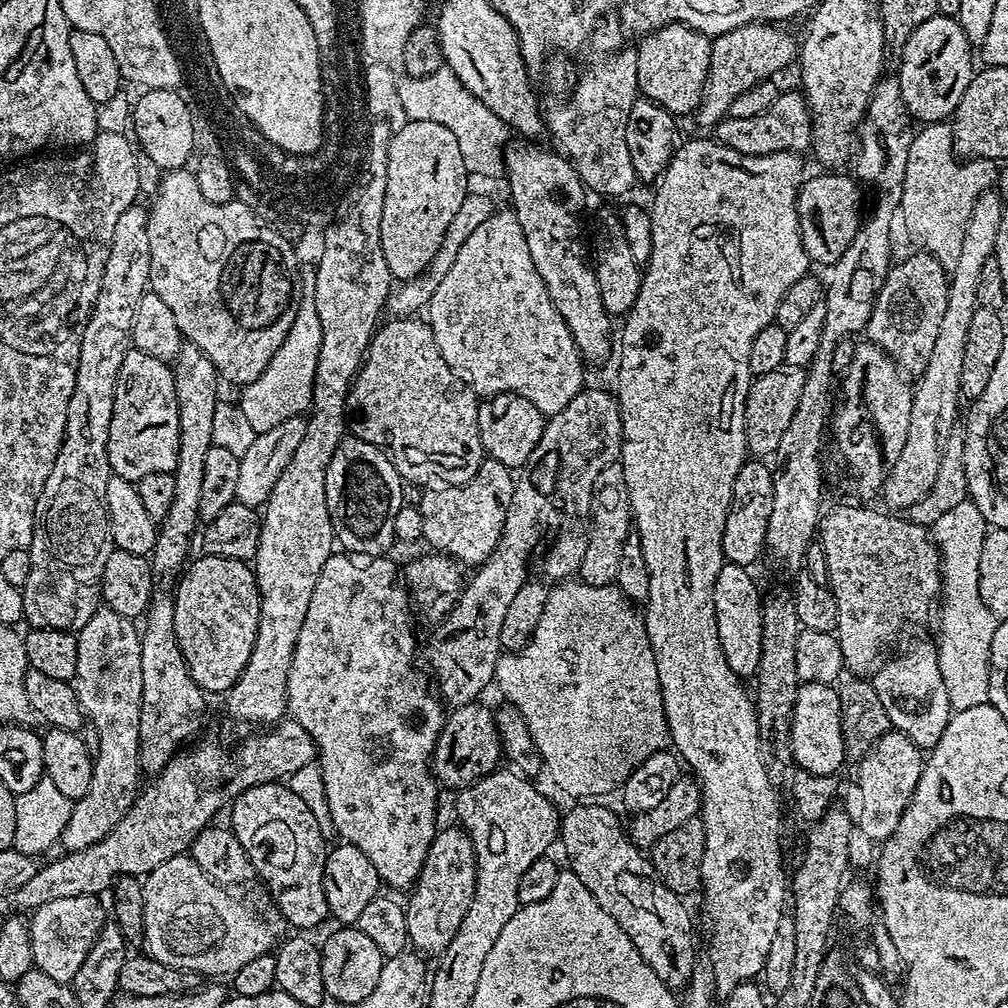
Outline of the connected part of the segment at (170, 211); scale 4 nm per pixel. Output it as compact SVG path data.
M187 167L177 168L175 170L168 170L163 173L164 176L160 180L160 189L156 192L156 197L153 198L152 204L150 203L150 207L148 208L148 233L150 234L150 288L151 291L154 291L158 294L158 298L162 298L162 302L166 302L167 308L173 312L174 314L174 322L178 322L178 330L180 331L181 337L185 341L193 343L194 346L198 346L198 349L202 350L203 354L209 356L210 361L213 362L217 371L219 372L219 379L221 381L226 382L229 380L232 384L237 384L237 386L243 386L245 384L249 384L250 382L254 382L263 372L266 370L266 366L269 362L274 358L274 354L280 349L282 346L282 342L288 337L288 331L290 330L290 326L294 322L294 318L296 317L296 308L294 304L291 304L292 300L292 280L294 284L294 272L292 276L292 266L294 267L294 259L293 253L290 251L289 245L284 245L286 242L285 237L283 235L277 234L271 227L265 226L262 223L261 217L257 215L255 211L246 203L243 204L240 198L235 200L231 200L230 202L226 202L225 204L219 204L218 202L210 202L202 195L202 190L198 190L198 178L196 177L195 171L189 170Z

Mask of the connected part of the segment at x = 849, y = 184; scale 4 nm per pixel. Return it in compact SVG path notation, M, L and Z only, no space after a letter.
M824 174L828 176L809 175L796 199L796 209L800 219L802 246L813 265L831 266L846 254L846 246L854 242L862 223L860 216L861 185L855 179L844 174Z

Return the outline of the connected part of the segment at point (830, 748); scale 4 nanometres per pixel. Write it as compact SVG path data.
M822 682L801 683L794 698L792 759L799 771L819 776L836 776L839 768L845 767L842 706L833 685Z

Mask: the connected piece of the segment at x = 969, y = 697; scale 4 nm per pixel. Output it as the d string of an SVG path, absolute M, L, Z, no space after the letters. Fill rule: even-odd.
M966 499L954 506L952 510L947 510L942 518L938 518L936 524L930 528L930 535L936 541L936 549L940 551L940 586L942 595L939 597L938 604L938 620L940 616L940 640L938 639L938 651L940 654L940 669L942 670L942 682L946 682L946 694L950 698L950 706L953 712L961 712L962 710L970 710L970 706L982 706L988 703L988 659L990 658L990 642L994 642L994 630L997 626L997 618L991 610L986 606L986 602L982 602L982 594L978 590L978 562L982 558L982 542L986 538L986 534L990 530L990 525L985 520L984 515L978 510L978 506L973 504L971 499Z

